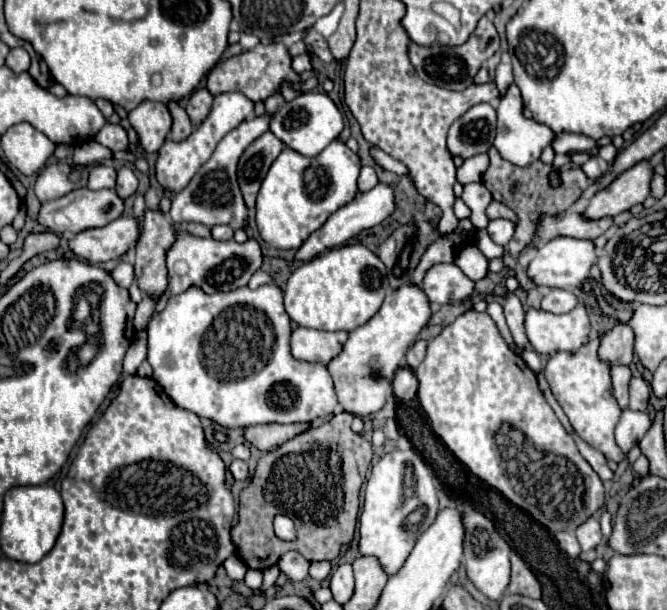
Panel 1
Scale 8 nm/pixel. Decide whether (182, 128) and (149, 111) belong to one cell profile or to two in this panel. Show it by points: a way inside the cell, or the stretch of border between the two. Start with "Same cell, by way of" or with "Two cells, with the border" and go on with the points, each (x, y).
Two cells, with the border (168, 105), (173, 120), (172, 129), (170, 130), (168, 138)

